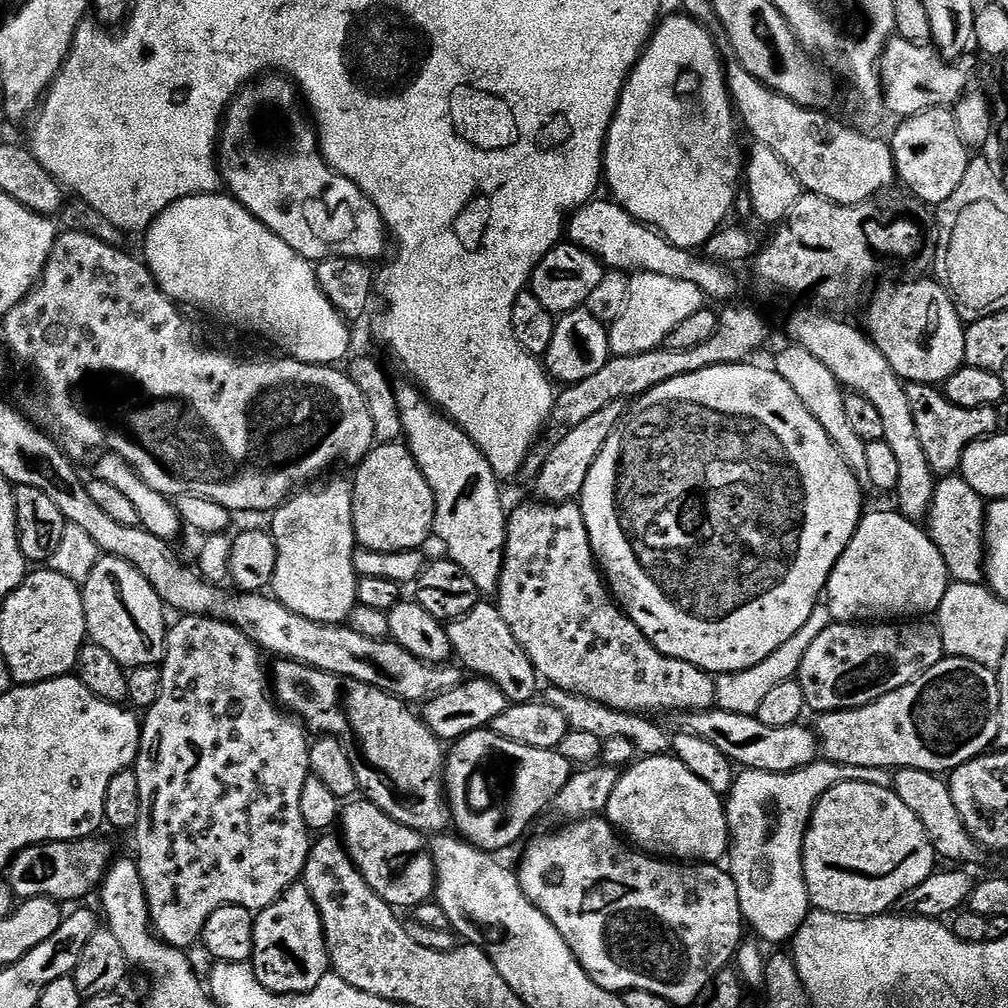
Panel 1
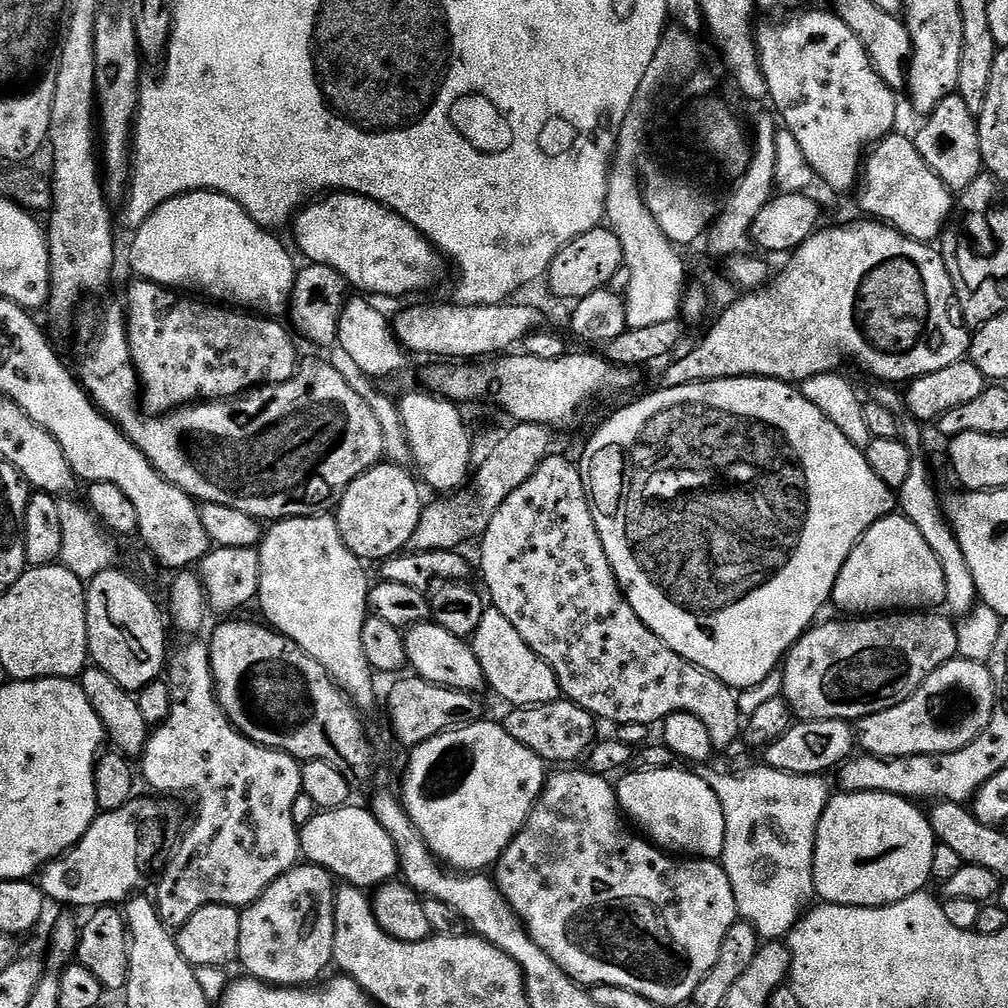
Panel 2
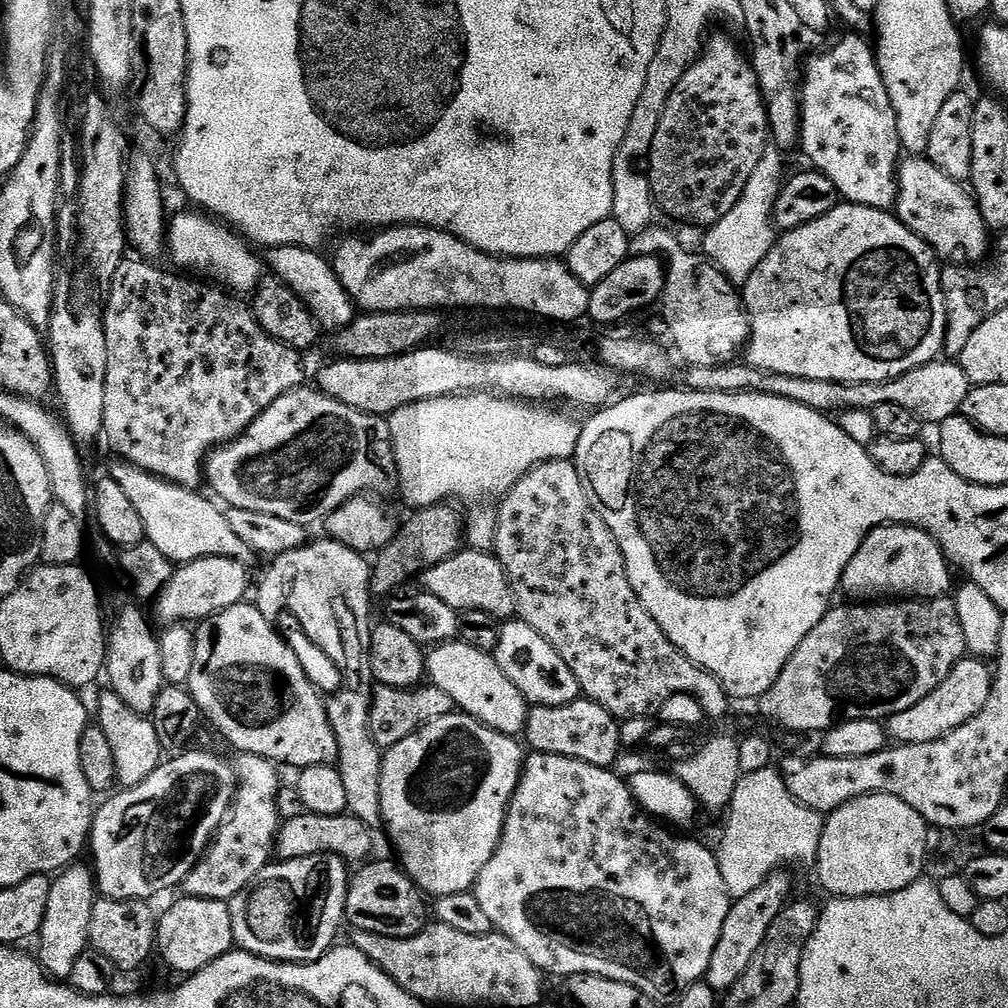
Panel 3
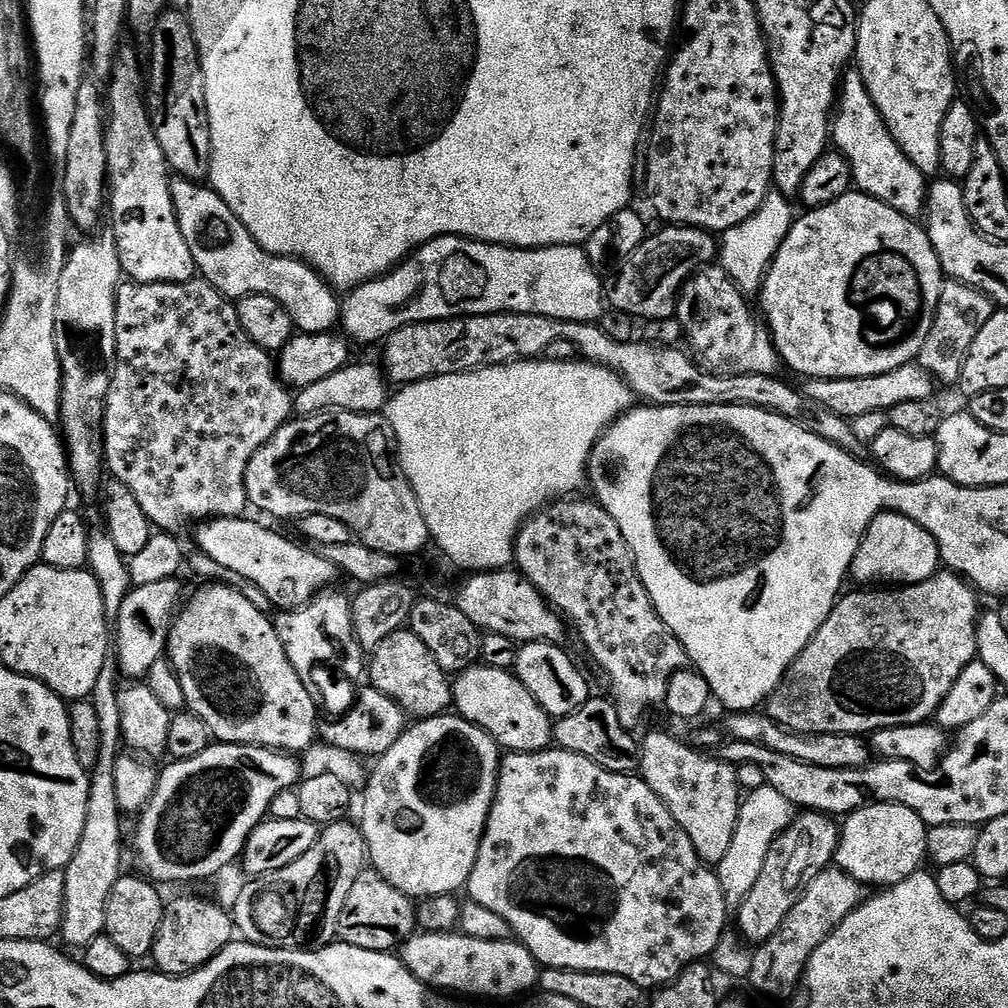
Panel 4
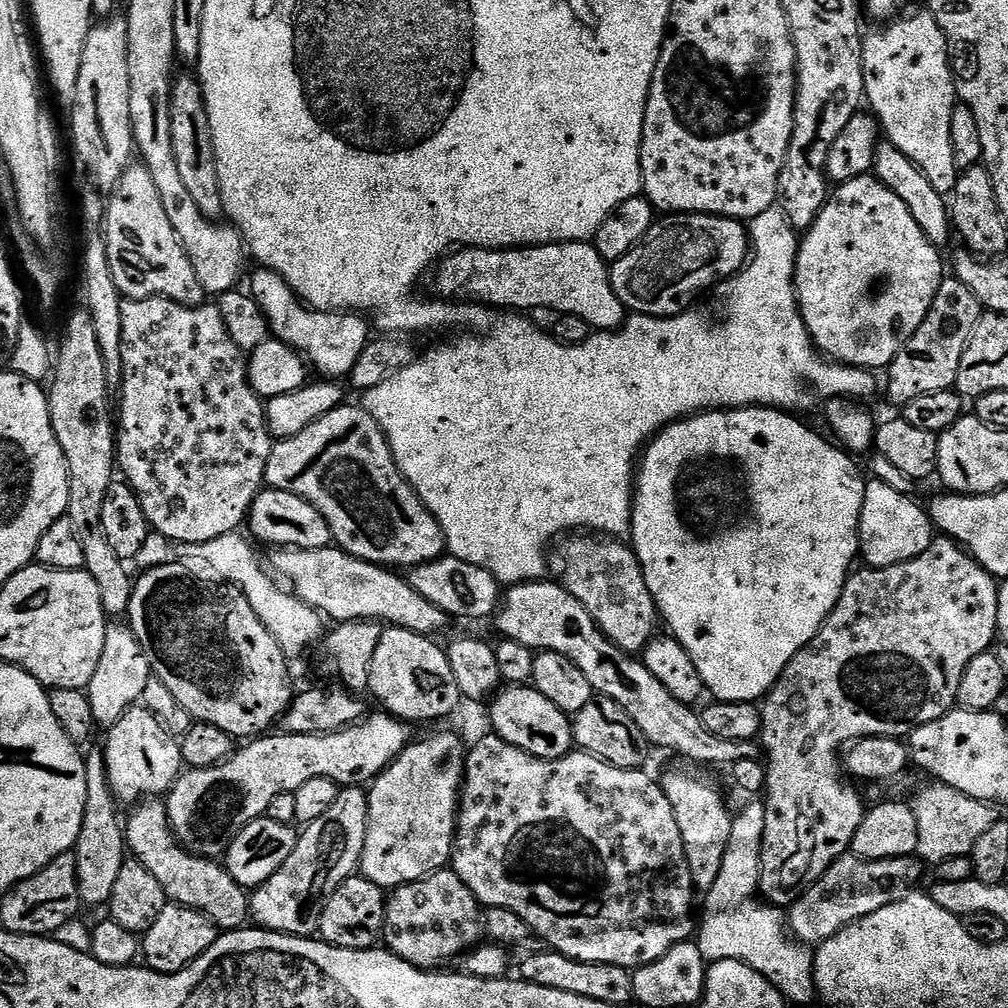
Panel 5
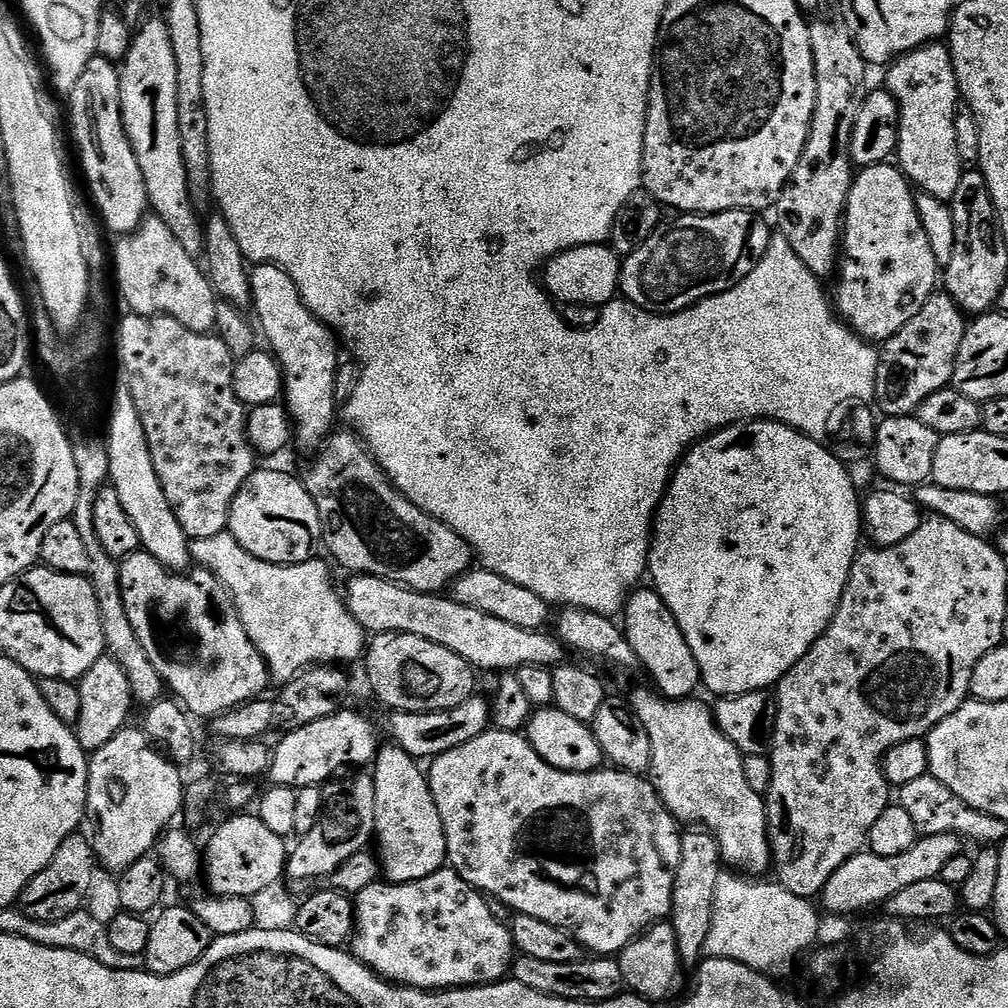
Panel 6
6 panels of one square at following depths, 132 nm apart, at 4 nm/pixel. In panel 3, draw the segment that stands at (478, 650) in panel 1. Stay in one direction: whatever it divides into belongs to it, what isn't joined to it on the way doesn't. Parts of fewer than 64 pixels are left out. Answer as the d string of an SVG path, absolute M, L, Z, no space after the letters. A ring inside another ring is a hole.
M513 618L501 627L498 646L494 653L496 664L518 686L518 690L532 706L566 706L570 702L581 699L582 693L578 679L562 662L562 654L538 634L529 624L522 619Z

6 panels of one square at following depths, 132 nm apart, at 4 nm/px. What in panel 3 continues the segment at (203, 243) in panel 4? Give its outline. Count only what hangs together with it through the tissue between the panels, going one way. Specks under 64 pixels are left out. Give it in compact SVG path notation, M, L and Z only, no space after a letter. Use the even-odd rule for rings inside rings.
M282 246L281 248L269 248L266 252L266 264L271 275L280 283L286 284L294 290L314 314L321 329L339 330L348 327L358 316L354 307L353 297L346 289L345 281L336 275L336 269L315 248L303 248L302 246Z

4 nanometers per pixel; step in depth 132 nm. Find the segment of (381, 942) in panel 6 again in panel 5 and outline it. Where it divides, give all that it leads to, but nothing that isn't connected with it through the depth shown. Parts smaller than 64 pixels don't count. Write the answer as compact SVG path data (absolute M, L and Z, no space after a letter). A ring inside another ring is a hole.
M455 870L433 872L428 879L404 884L388 896L383 939L394 955L414 967L443 969L447 960L455 961L485 939L482 905Z

